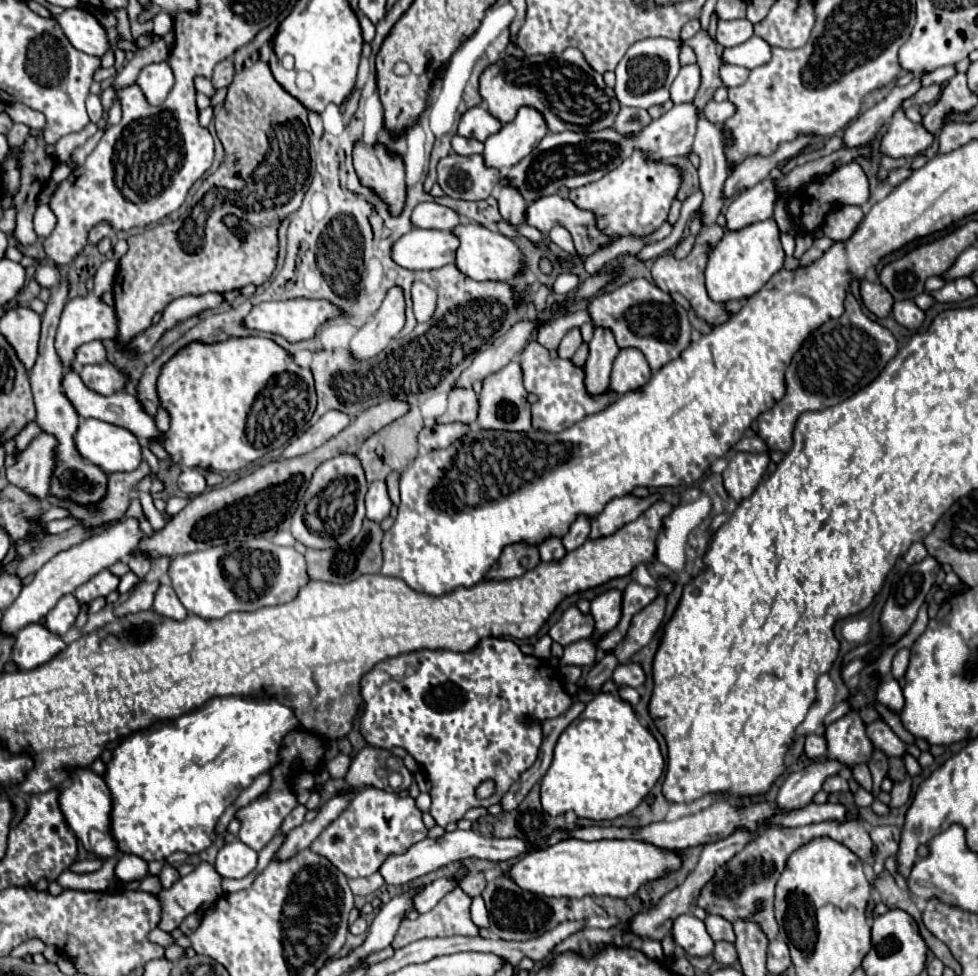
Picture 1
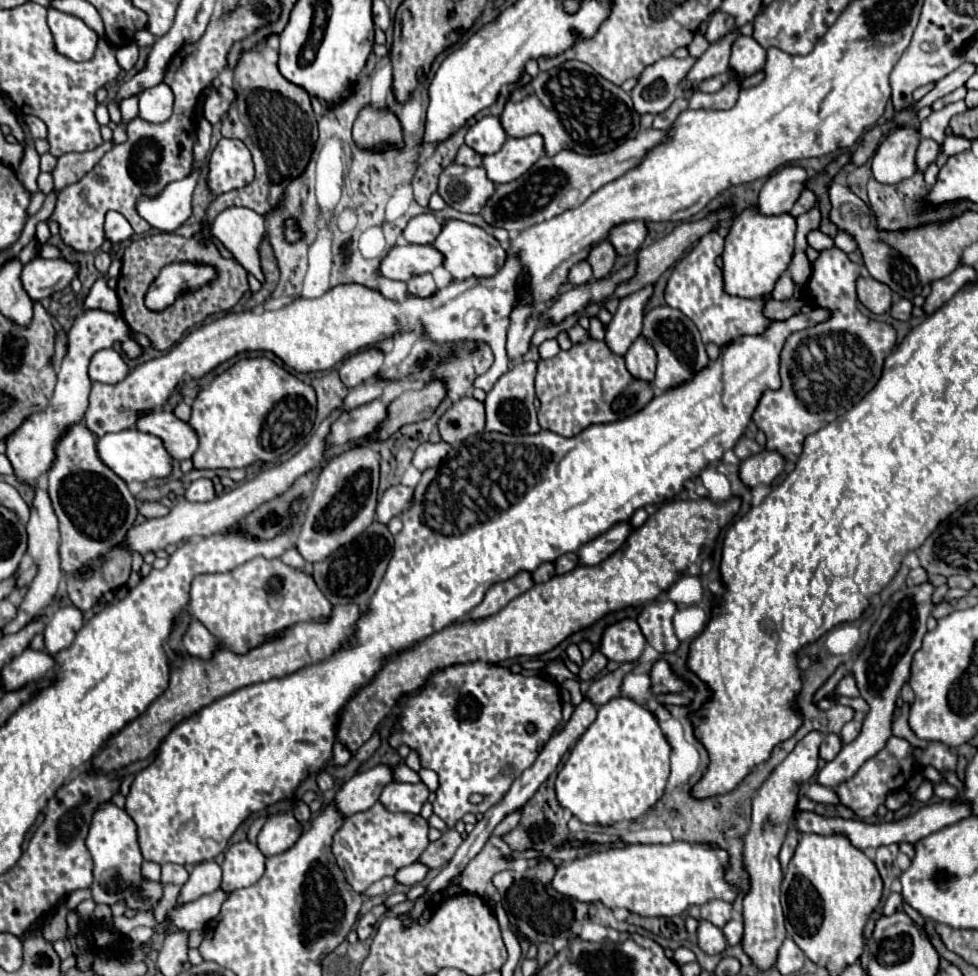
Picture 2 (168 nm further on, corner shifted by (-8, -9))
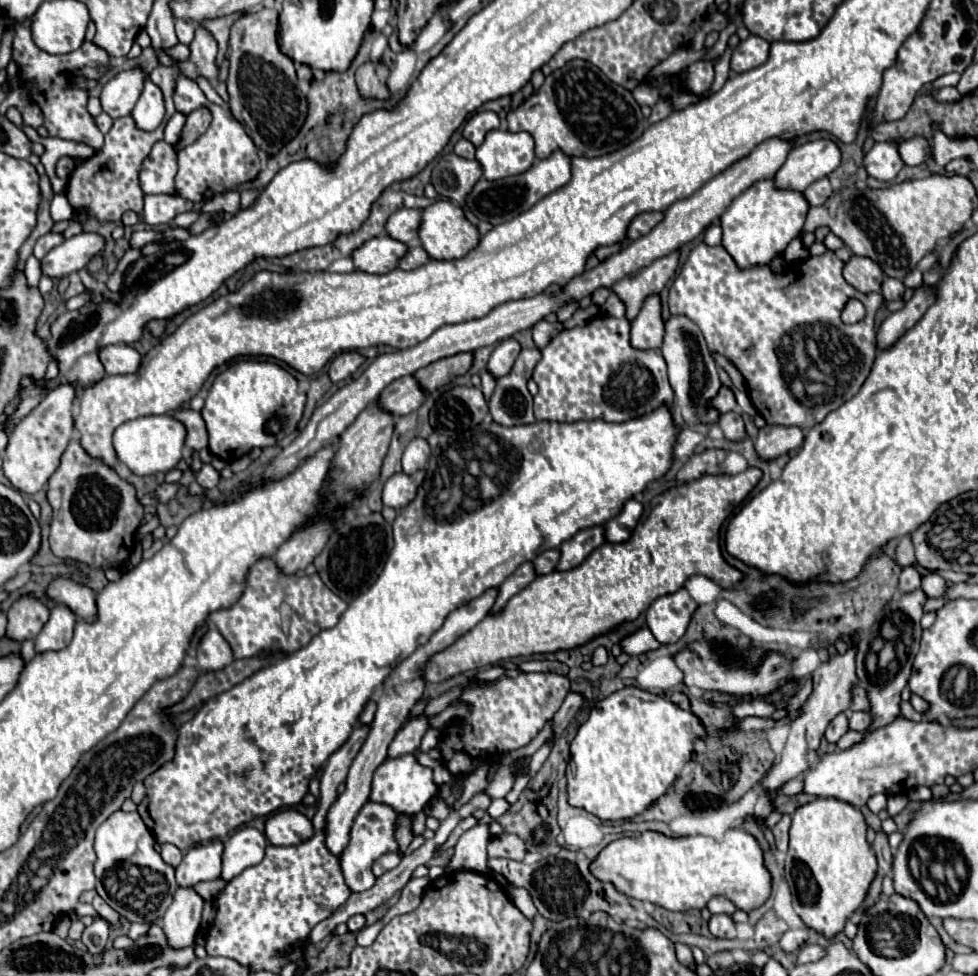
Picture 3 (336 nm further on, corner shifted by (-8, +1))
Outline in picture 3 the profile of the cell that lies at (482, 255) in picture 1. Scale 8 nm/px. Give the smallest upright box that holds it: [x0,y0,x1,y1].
[418,200,480,260]

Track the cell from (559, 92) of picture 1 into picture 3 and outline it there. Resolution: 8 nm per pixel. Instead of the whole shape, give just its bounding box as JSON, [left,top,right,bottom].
[508,60,644,158]

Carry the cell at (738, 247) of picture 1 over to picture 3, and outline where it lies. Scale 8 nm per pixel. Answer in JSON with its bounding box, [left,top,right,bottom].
[722,178,810,268]

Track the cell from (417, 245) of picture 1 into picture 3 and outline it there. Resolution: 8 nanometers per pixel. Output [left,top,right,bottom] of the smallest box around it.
[352,236,406,274]

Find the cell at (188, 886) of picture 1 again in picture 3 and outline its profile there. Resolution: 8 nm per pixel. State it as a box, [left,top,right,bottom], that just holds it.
[176,840,224,886]

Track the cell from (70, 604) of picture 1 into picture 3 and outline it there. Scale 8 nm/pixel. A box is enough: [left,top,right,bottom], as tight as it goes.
[36,606,76,652]

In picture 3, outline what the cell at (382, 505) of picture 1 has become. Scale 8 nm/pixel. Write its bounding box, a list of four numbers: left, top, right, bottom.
[382,470,424,508]

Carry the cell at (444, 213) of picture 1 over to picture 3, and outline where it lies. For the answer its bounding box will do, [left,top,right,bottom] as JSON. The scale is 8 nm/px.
[386,208,420,246]

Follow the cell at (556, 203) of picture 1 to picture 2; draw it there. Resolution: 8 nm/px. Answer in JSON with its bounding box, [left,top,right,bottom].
[608,220,646,256]

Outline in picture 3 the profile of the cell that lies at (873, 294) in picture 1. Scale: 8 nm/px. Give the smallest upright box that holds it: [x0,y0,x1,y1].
[844,256,882,292]

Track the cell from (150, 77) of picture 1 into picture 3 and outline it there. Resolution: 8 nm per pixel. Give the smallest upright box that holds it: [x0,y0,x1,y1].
[130,80,164,132]

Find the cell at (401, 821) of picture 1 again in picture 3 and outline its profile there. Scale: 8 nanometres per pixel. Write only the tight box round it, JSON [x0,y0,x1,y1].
[340,802,400,894]

